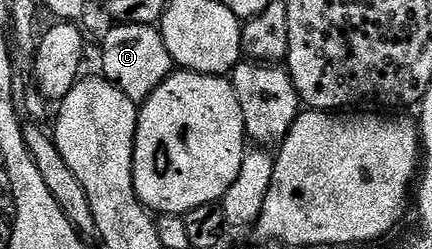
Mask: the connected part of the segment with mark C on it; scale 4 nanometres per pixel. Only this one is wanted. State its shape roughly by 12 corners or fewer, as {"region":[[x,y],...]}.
{"region":[[158,26],[103,35],[101,74],[142,105],[173,74]]}

